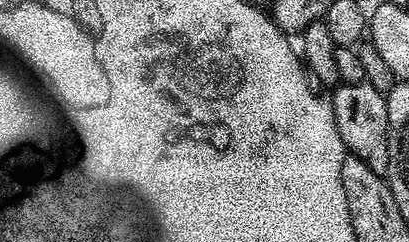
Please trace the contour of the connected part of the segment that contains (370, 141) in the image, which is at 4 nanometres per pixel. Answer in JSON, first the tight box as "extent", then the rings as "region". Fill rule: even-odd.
{"extent":[329,80,389,175],"region":[[[366,80],[362,82],[343,82],[334,87],[335,95],[329,98],[331,111],[335,113],[337,132],[343,141],[343,149],[350,157],[365,160],[373,172],[386,175],[389,168],[389,108],[387,95],[373,88]]]}

